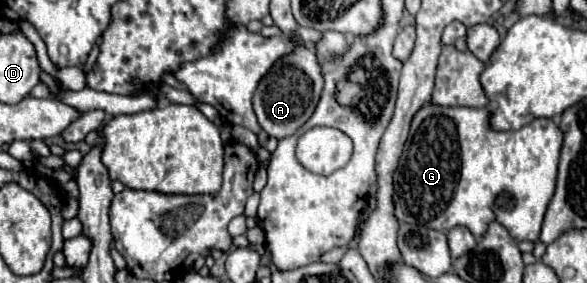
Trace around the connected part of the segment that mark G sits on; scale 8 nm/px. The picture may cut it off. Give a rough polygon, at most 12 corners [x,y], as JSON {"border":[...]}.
{"border":[[427,103],[397,221],[539,239],[563,133]]}

